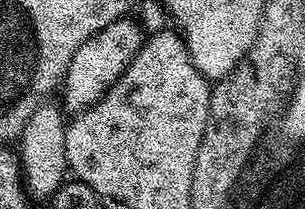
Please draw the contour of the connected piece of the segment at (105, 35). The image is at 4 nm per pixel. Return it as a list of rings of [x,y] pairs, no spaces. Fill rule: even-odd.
[[[122,18],[111,22],[111,26],[103,26],[103,30],[87,38],[87,42],[83,42],[83,46],[75,50],[59,88],[59,96],[61,92],[62,100],[60,103],[64,111],[76,114],[84,108],[91,107],[97,100],[101,100],[105,91],[125,73],[142,43],[142,28],[133,18]]]

